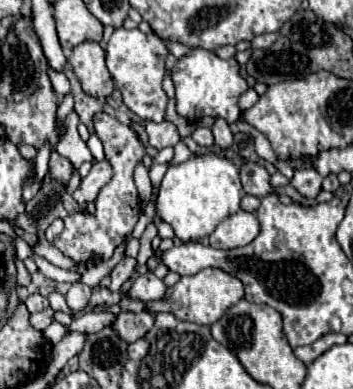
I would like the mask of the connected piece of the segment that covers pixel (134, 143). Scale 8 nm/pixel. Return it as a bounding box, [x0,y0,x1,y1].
[53,112,147,258]

